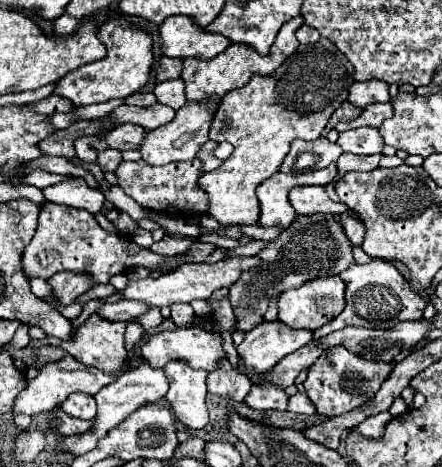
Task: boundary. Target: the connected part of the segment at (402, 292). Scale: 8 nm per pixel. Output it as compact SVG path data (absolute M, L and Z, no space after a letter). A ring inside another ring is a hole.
M372 261L368 265L352 265L344 273L340 273L346 283L346 307L344 311L328 325L316 329L312 335L320 339L330 335L332 331L340 331L348 325L368 327L368 329L392 329L392 325L400 321L416 321L422 319L426 309L426 301L410 287L410 283L400 275L400 271L388 261Z

